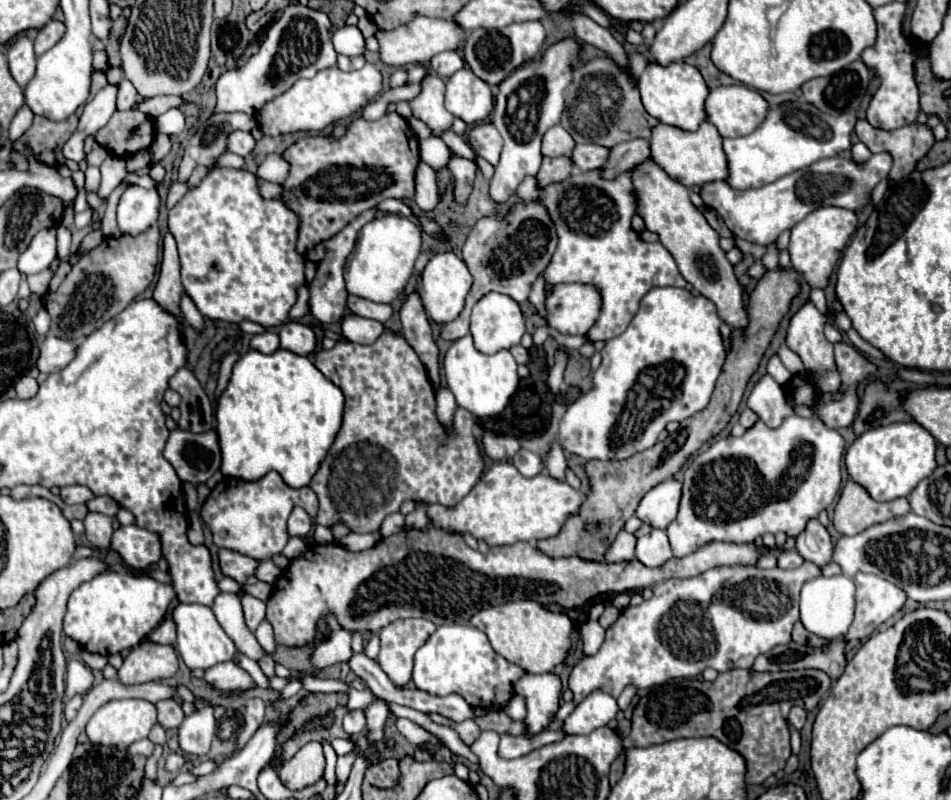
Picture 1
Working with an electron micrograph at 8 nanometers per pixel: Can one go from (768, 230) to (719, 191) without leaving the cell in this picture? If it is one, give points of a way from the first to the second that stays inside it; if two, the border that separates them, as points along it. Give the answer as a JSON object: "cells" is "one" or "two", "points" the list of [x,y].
{"cells":"one","points":[[754,225]]}

